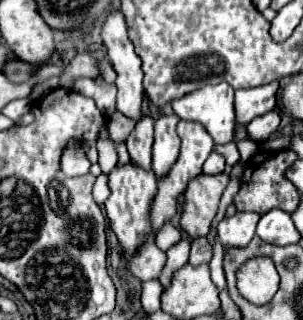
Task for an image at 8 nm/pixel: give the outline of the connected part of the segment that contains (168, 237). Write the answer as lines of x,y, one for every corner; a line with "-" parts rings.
164,222
164,224
158,228
158,232
156,232
156,246
158,246
160,250
168,250
168,248
174,246
180,238
182,238
182,236
180,236
180,230
174,228
170,222

